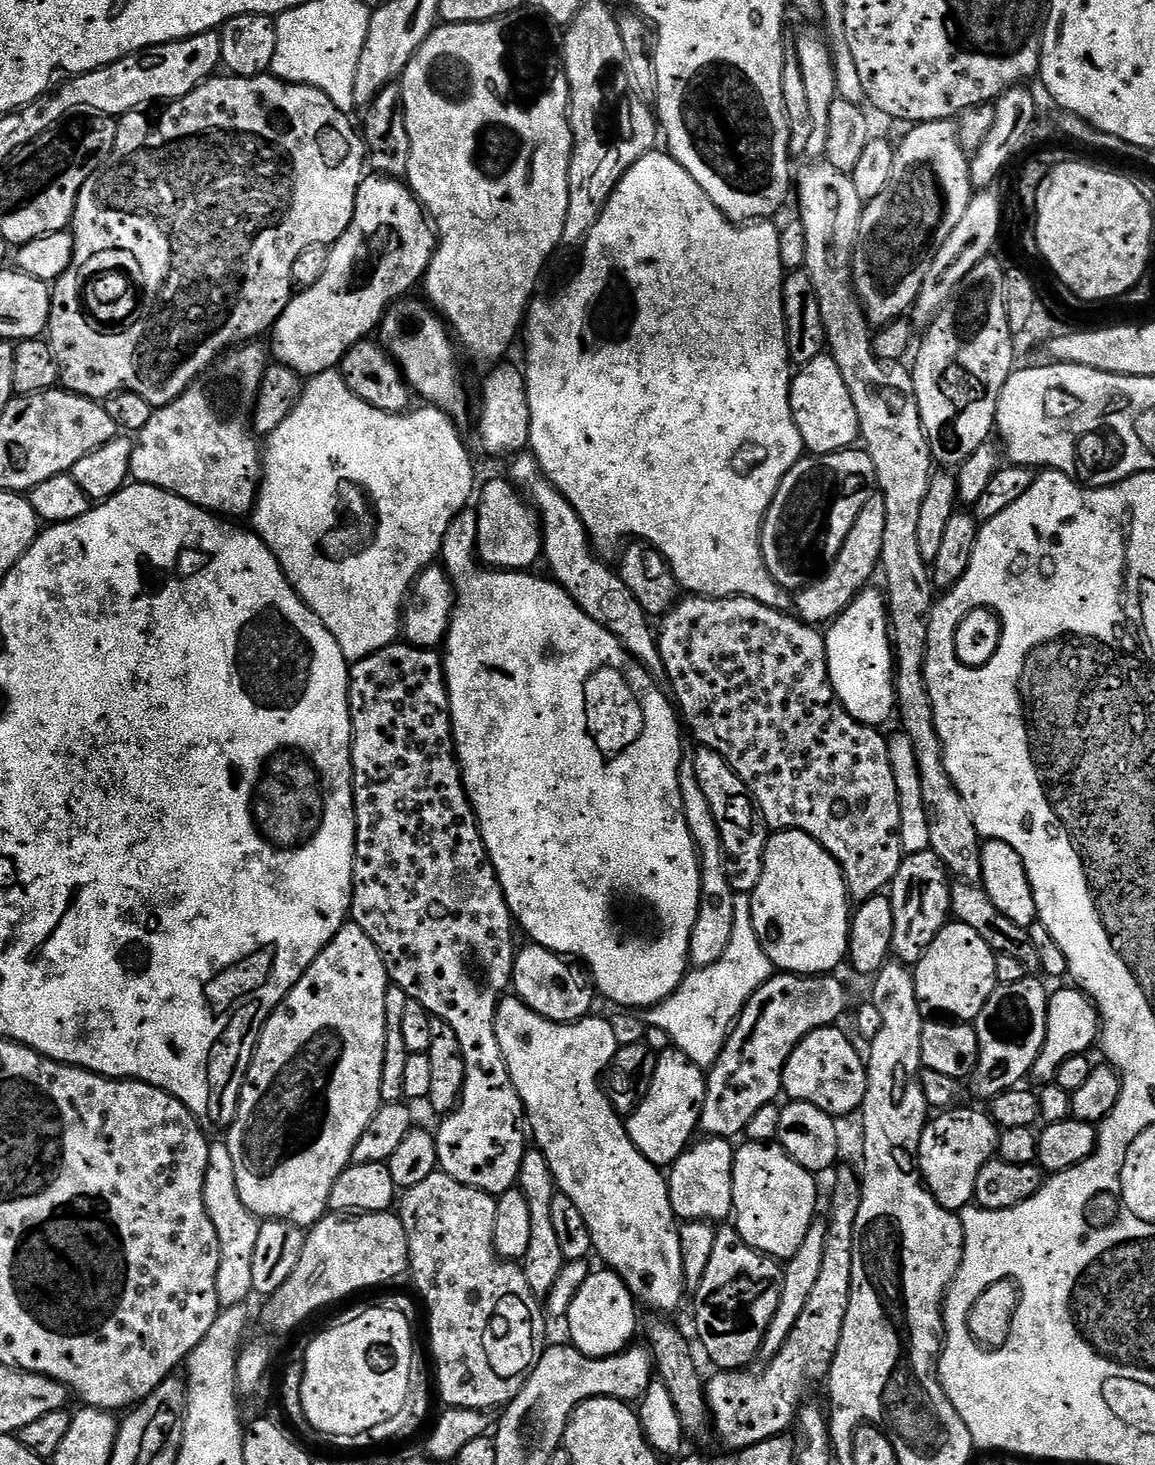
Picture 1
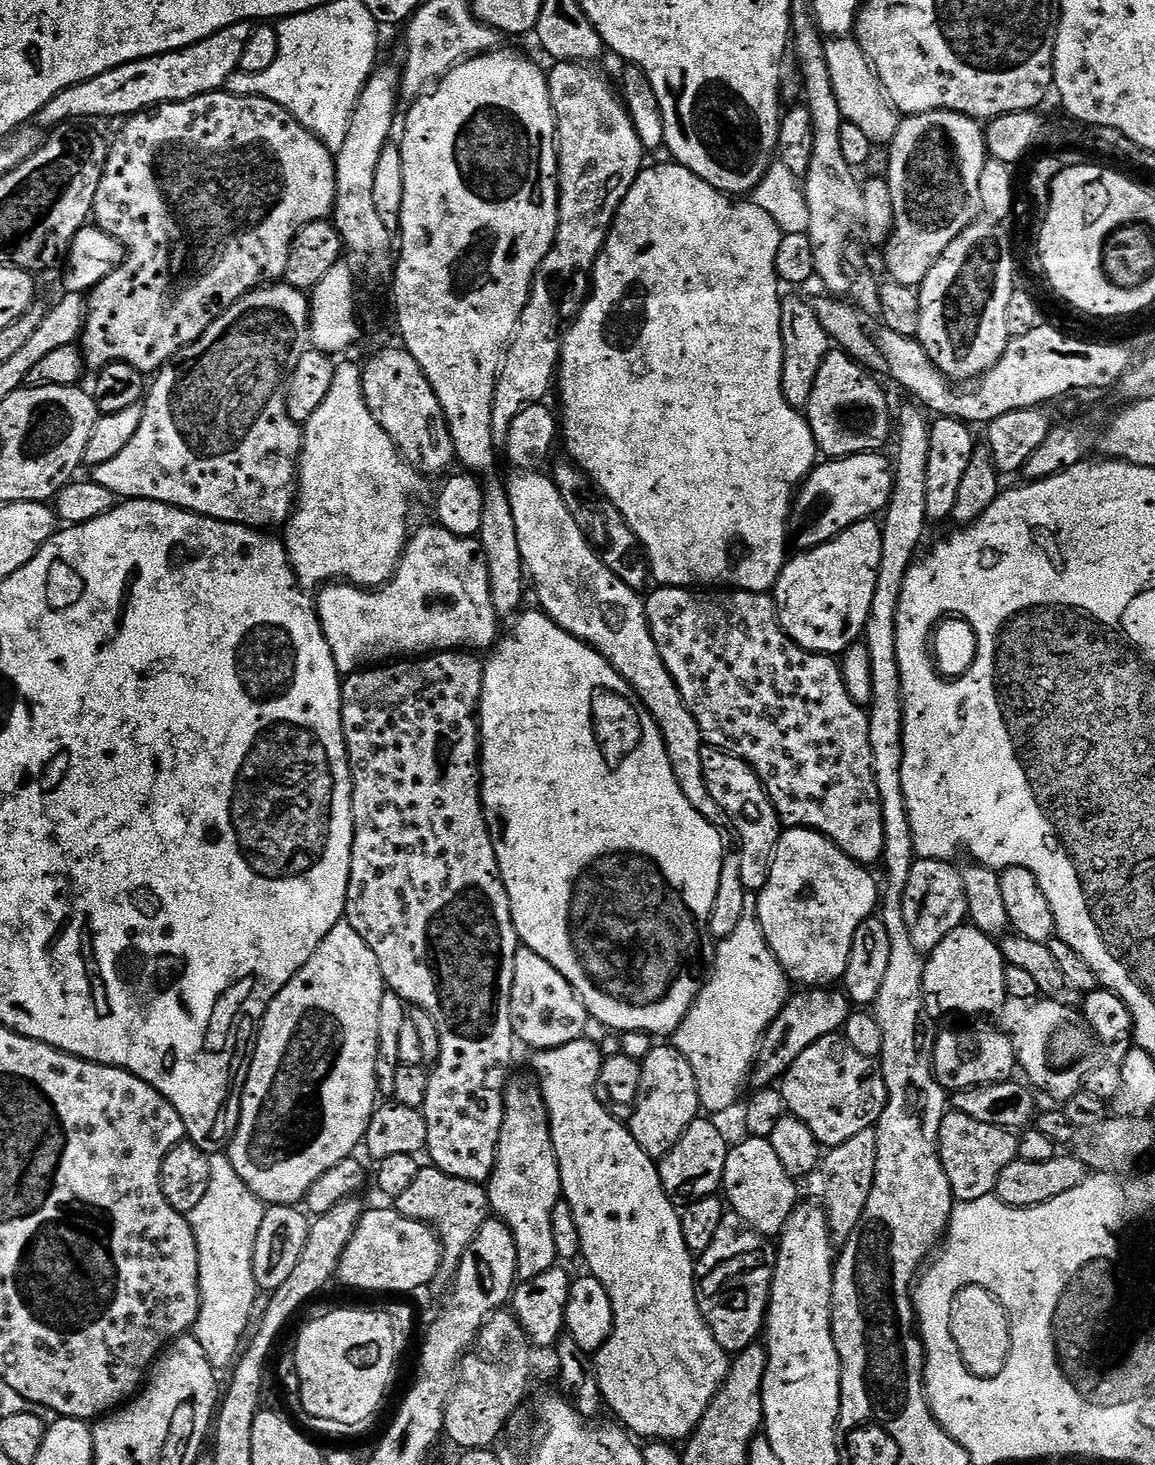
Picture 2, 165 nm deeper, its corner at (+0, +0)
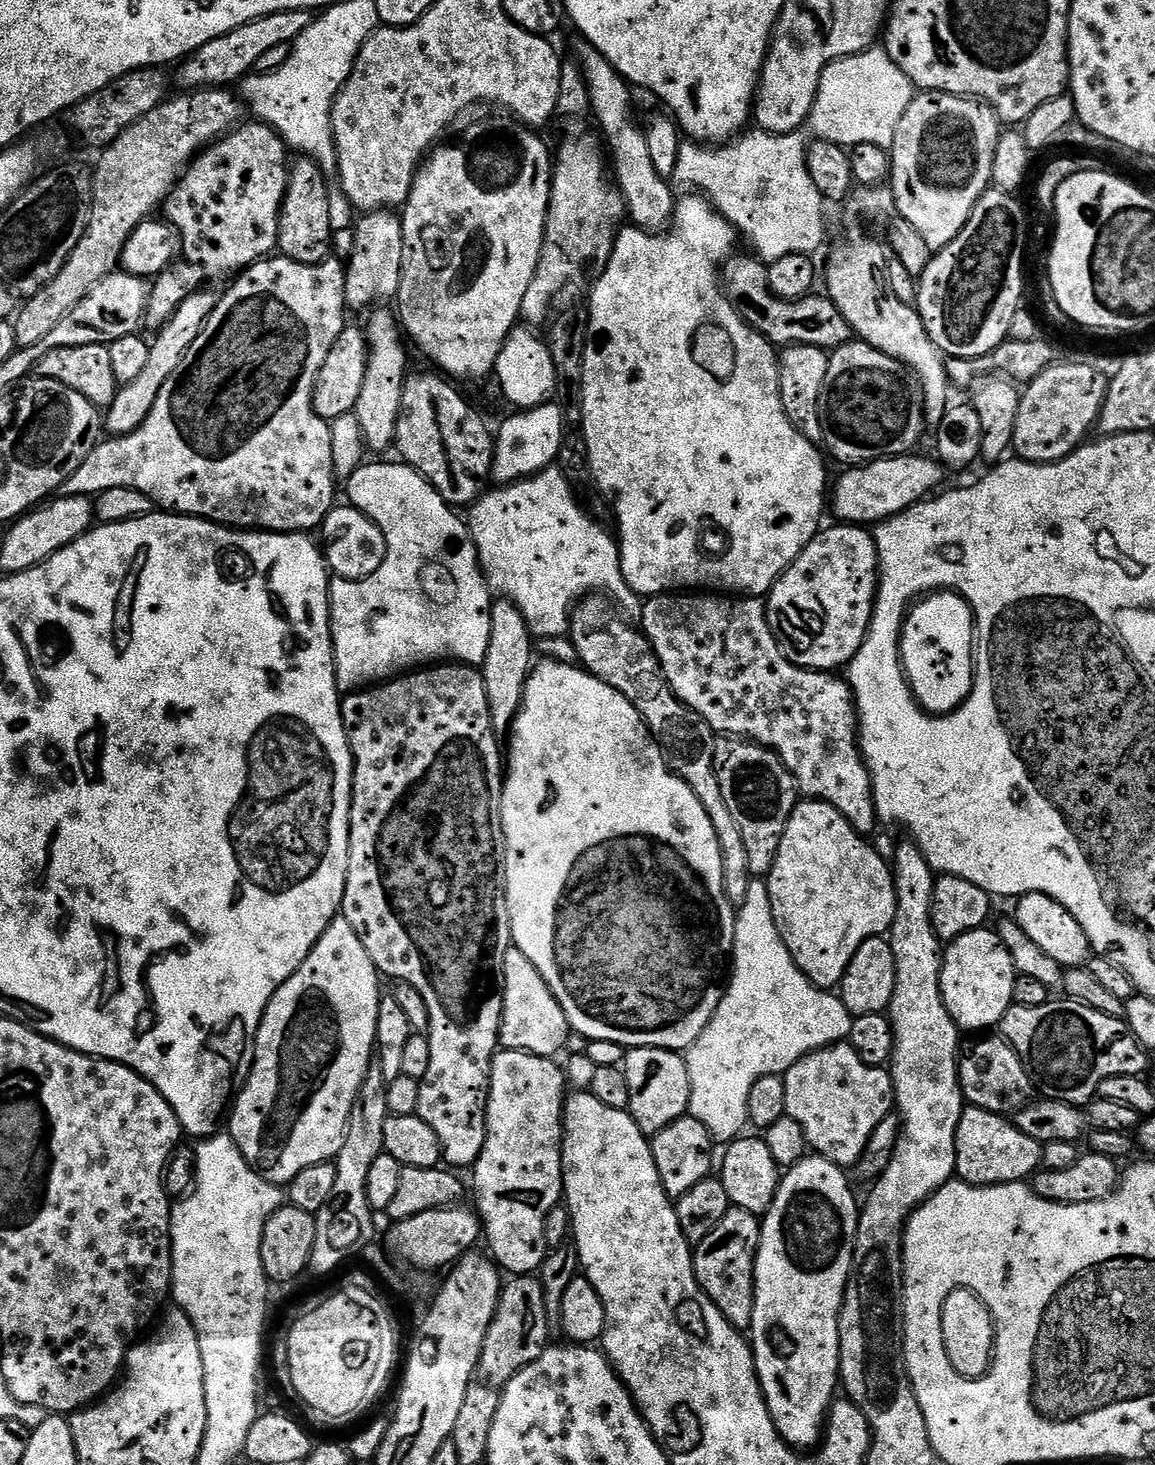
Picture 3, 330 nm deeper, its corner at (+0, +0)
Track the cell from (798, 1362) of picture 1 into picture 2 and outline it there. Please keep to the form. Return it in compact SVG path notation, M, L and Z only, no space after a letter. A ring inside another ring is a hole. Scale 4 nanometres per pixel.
M875 1127L862 1130L859 1134L854 1134L854 1138L846 1138L846 1142L823 1153L818 1177L824 1183L822 1207L828 1213L833 1245L844 1245L858 1222L862 1222L862 1210L866 1210L866 1202L870 1202L870 1190L874 1190L874 1170L877 1166L878 1138Z

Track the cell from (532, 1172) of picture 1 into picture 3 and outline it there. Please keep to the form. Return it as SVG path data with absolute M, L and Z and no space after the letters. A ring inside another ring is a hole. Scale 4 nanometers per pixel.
M497 1051L492 1060L488 1091L486 1142L471 1173L476 1187L475 1211L482 1221L482 1236L488 1240L491 1259L513 1277L539 1273L550 1249L546 1242L546 1214L561 1203L564 1195L564 1072L555 1059L529 1052Z

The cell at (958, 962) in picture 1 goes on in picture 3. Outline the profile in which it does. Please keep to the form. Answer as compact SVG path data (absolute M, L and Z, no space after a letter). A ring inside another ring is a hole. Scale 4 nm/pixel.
M991 927L975 928L951 941L942 952L940 989L946 1010L957 1028L965 1033L995 1029L1013 1005L1017 975L1010 950L1006 950L1002 938Z

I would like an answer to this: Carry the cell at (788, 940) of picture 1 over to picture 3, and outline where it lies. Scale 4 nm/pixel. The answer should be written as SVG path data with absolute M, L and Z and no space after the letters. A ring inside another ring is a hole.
M805 799L792 811L786 834L782 834L782 846L778 846L778 858L766 877L778 934L782 934L782 942L786 942L786 950L790 950L802 974L817 988L835 989L846 974L846 966L850 966L850 958L858 954L858 946L892 931L896 917L892 870L889 861L885 857L884 861L864 840L867 839L856 832L834 806L821 800Z

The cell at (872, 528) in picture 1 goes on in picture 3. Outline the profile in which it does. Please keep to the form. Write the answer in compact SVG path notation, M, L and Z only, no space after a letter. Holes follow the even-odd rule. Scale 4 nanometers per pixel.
M843 522L835 526L837 528L825 527L817 532L796 561L776 579L776 585L766 597L768 625L776 635L784 657L800 668L814 668L818 672L843 669L856 657L862 642L868 637L872 609L876 607L880 556L876 552L873 533L867 527Z

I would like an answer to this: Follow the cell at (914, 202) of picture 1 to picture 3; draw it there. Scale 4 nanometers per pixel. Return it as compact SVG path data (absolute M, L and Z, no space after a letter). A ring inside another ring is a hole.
M921 91L913 95L906 114L902 114L902 122L898 122L898 130L890 149L890 187L899 215L910 222L910 226L914 226L918 234L922 234L926 246L930 246L934 254L950 246L950 242L954 242L954 238L962 234L974 206L980 201L982 194L989 191L994 154L998 150L1001 131L1000 120L990 105L975 98L952 96L949 92Z

